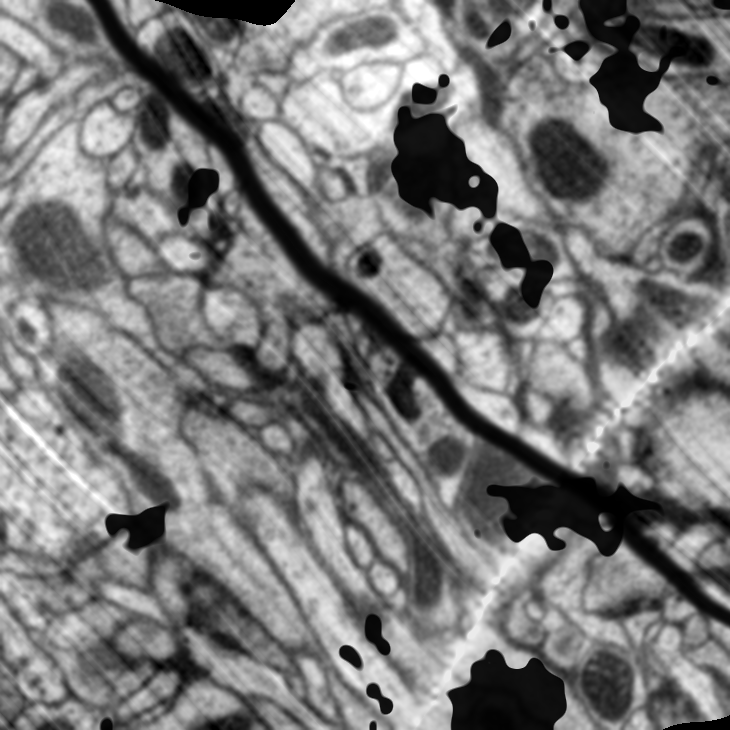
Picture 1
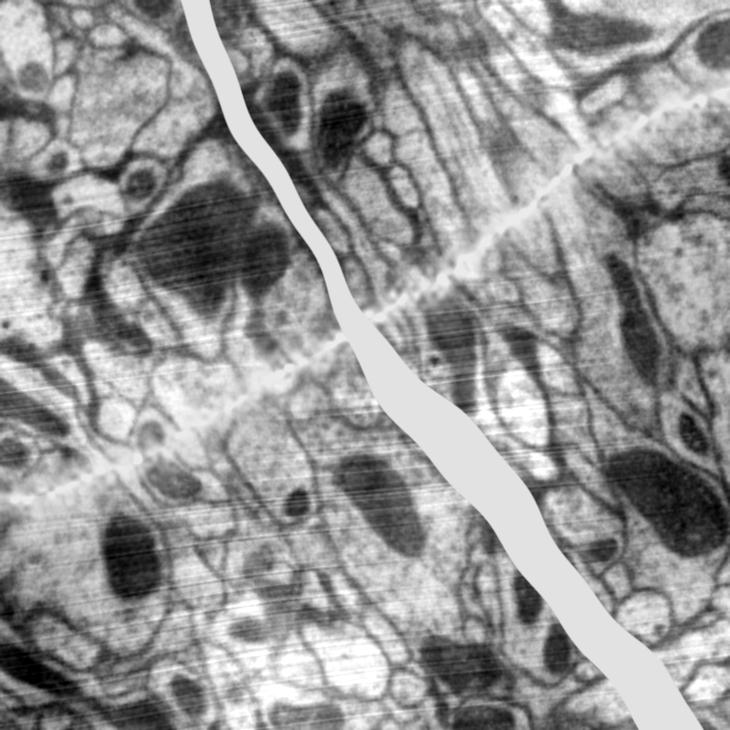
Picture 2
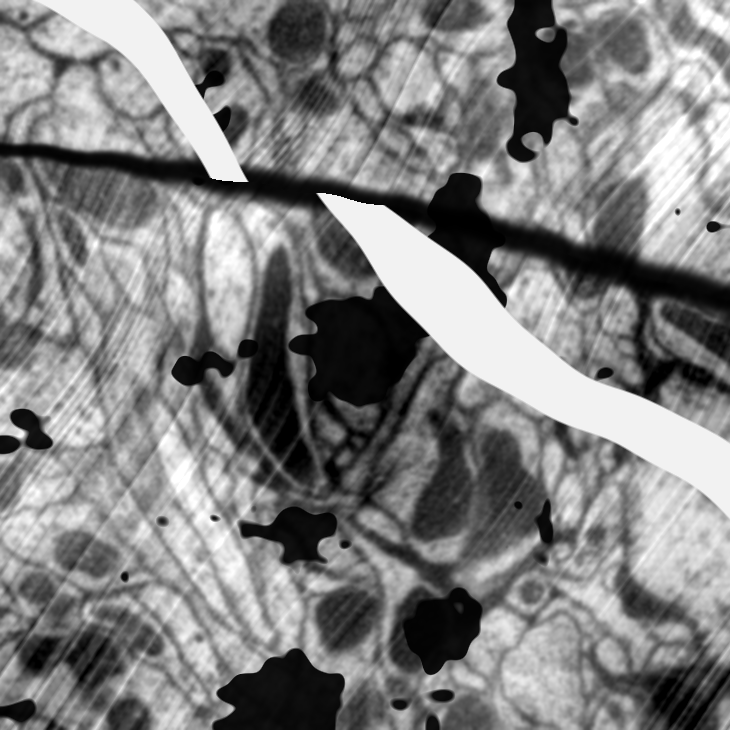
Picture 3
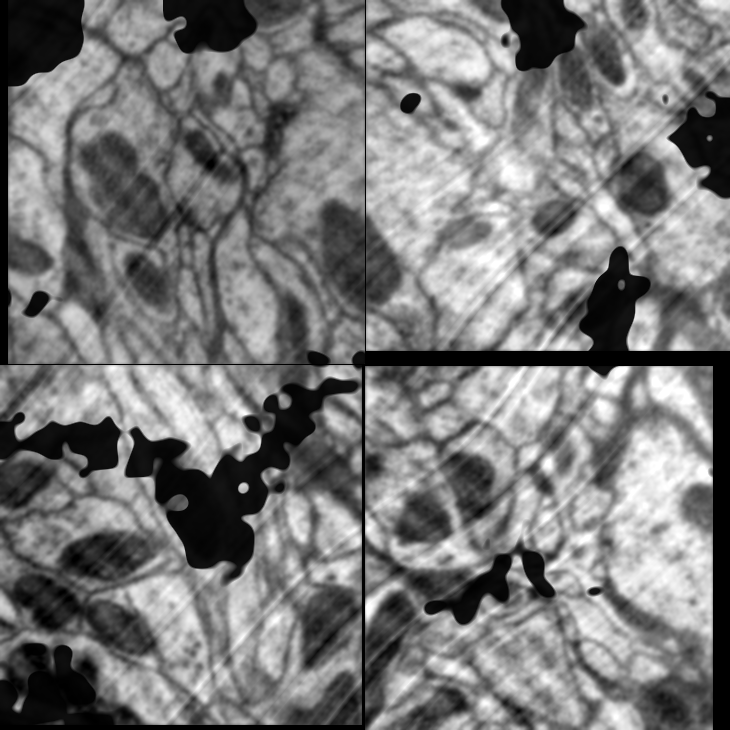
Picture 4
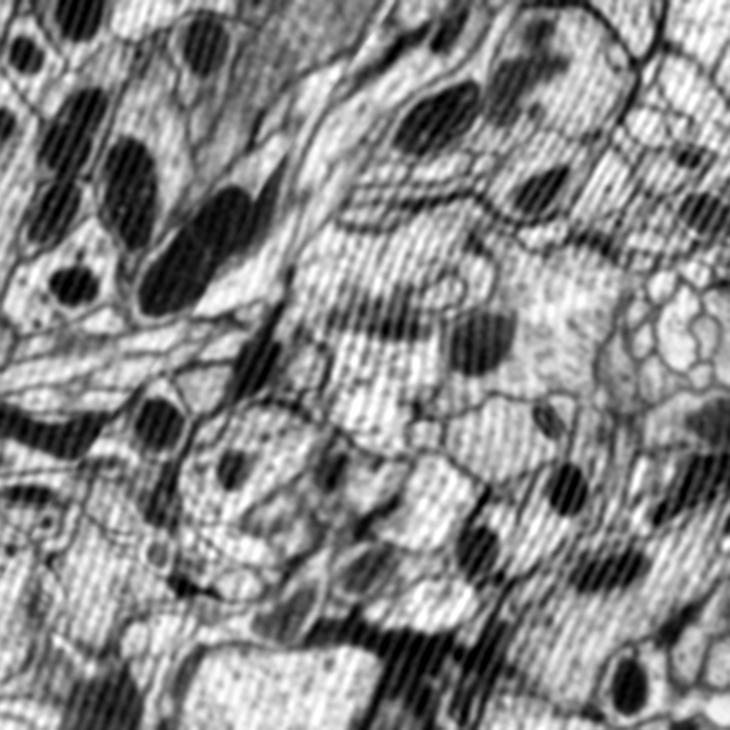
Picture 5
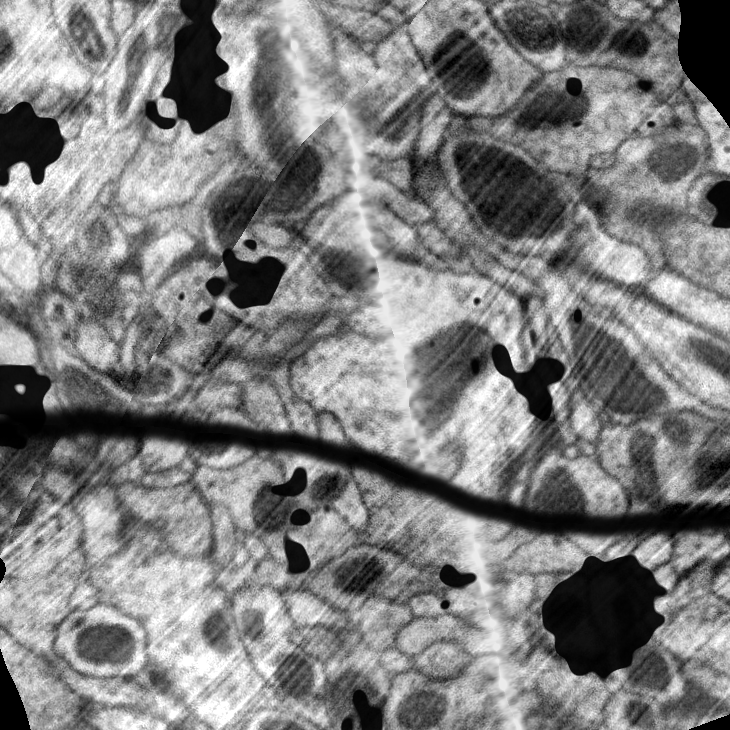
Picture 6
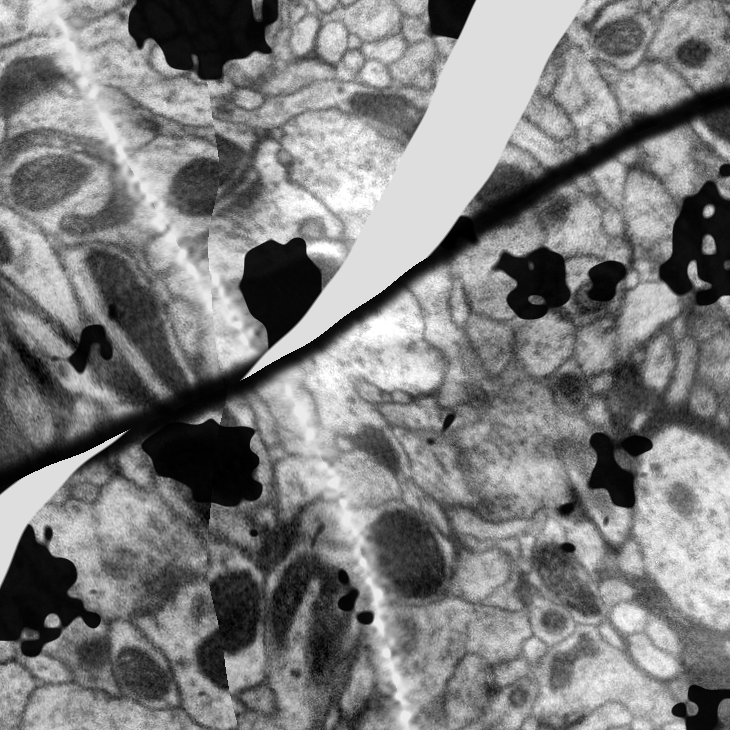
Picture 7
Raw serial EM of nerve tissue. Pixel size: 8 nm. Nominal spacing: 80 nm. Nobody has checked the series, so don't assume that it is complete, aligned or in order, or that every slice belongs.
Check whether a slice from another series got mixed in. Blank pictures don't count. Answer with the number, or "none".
none

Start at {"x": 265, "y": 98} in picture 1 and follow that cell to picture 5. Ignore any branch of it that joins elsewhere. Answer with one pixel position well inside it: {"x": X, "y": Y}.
{"x": 699, "y": 276}

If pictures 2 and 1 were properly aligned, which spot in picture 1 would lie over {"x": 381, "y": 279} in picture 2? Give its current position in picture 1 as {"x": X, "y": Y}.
{"x": 367, "y": 444}

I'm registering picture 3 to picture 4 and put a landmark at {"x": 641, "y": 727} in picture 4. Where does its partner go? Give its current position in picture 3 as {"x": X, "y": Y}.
{"x": 649, "y": 722}

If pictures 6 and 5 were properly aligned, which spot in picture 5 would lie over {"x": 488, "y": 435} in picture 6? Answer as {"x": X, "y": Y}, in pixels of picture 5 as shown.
{"x": 435, "y": 264}

